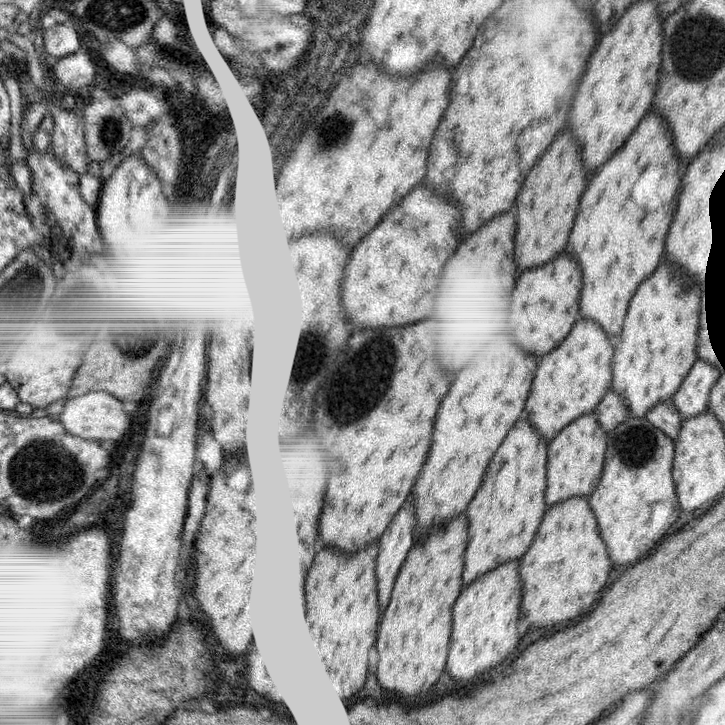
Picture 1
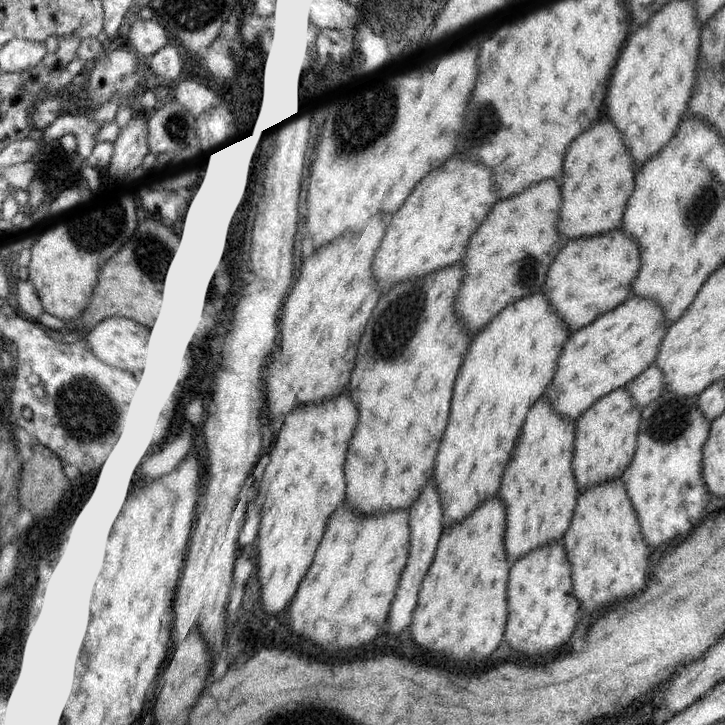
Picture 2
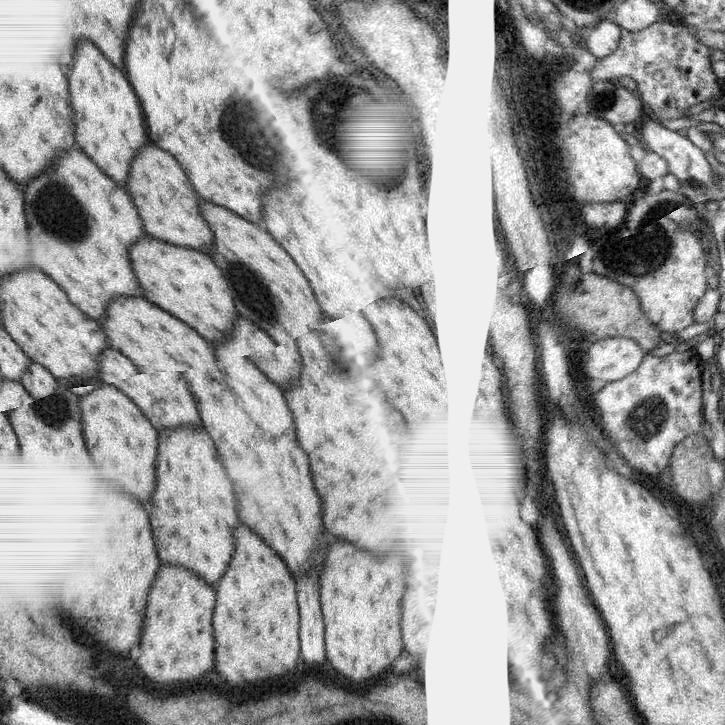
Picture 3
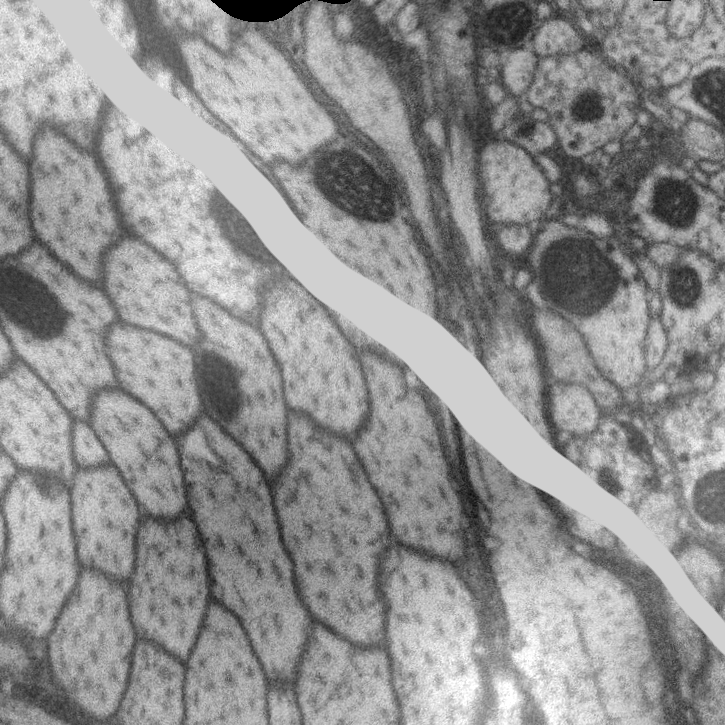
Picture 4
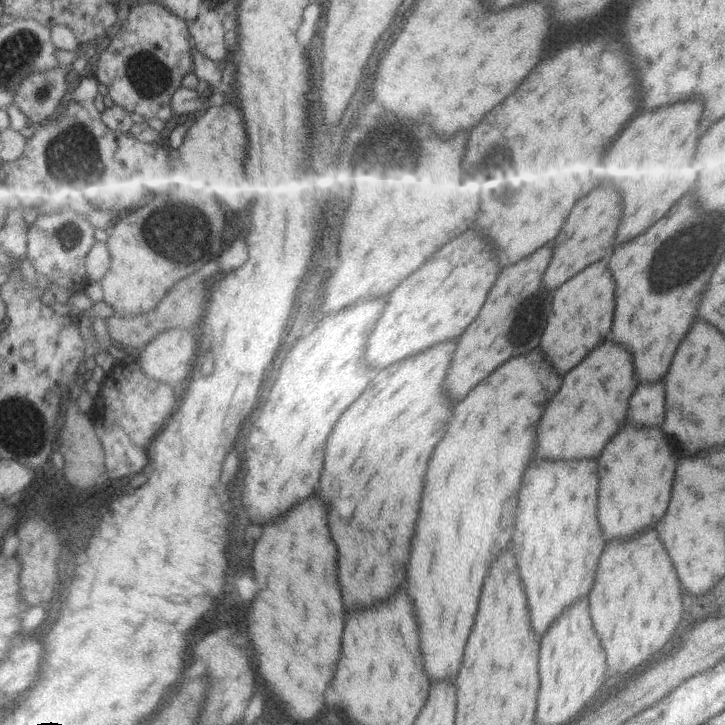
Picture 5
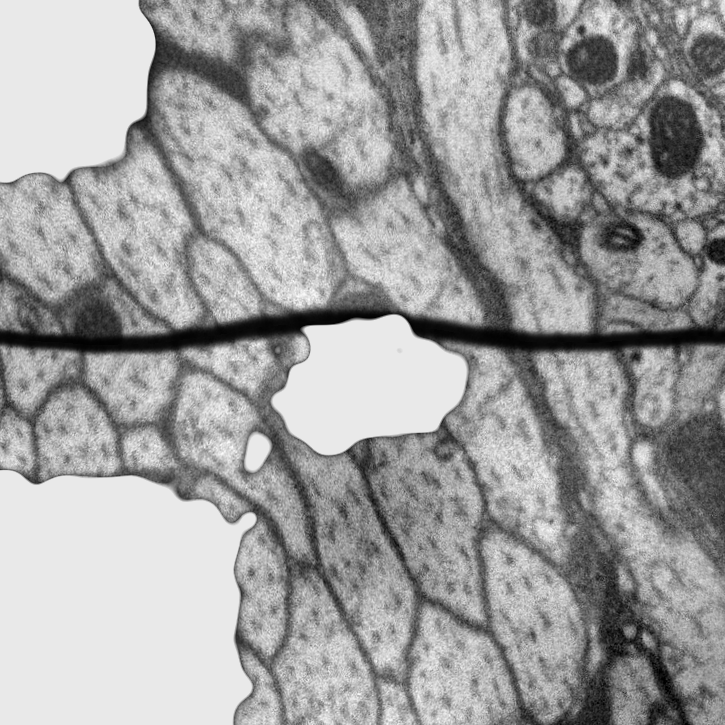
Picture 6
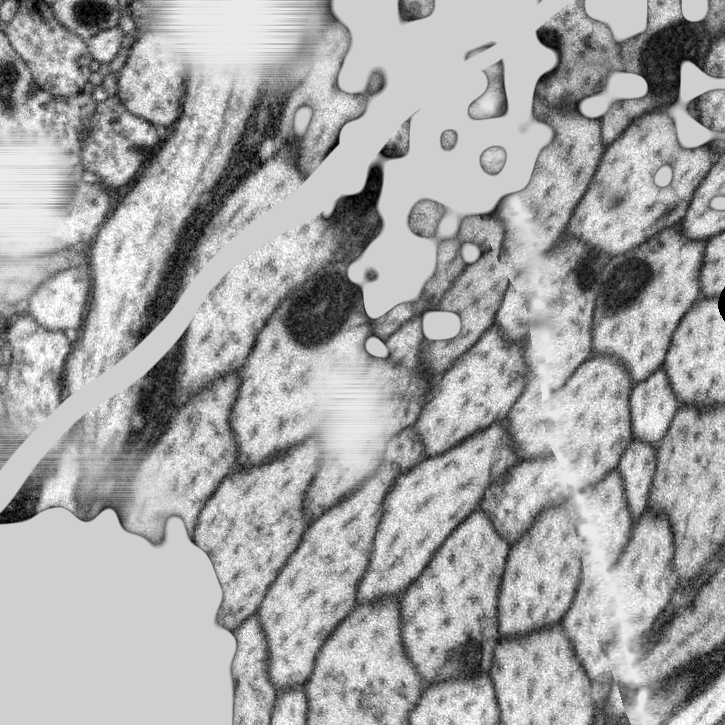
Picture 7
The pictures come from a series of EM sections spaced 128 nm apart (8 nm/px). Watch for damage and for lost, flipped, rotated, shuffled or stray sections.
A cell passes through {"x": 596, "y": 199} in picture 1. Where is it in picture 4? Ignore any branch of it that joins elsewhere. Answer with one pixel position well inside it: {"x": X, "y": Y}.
{"x": 53, "y": 318}

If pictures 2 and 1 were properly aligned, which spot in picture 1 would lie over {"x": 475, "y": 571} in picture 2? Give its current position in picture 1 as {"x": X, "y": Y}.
{"x": 420, "y": 618}

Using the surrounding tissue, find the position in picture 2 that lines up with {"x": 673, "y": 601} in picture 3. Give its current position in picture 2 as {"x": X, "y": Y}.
{"x": 105, "y": 609}

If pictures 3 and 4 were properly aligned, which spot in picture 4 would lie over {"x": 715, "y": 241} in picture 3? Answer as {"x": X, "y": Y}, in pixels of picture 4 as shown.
{"x": 654, "y": 277}

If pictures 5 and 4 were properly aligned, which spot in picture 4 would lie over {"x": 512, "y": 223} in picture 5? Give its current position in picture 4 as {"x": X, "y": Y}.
{"x": 260, "y": 290}

